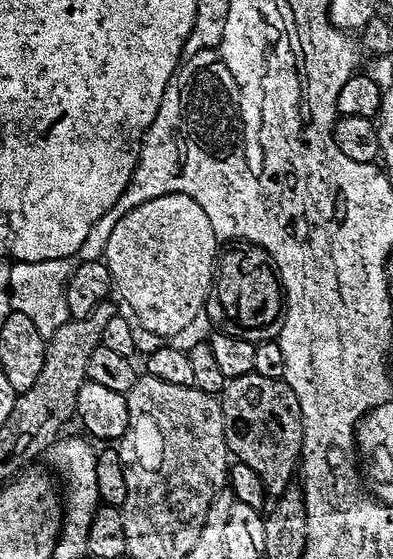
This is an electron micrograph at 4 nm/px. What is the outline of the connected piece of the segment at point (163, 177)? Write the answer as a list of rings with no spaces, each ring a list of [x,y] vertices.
[[[144,138],[140,143],[140,160],[132,173],[132,180],[122,192],[122,196],[116,198],[115,204],[109,206],[105,214],[90,228],[86,240],[78,248],[78,258],[81,263],[95,262],[103,255],[106,240],[110,238],[110,232],[114,224],[126,212],[138,208],[138,204],[146,204],[146,200],[154,200],[158,196],[167,194],[180,194],[180,148],[170,150],[164,138]]]

